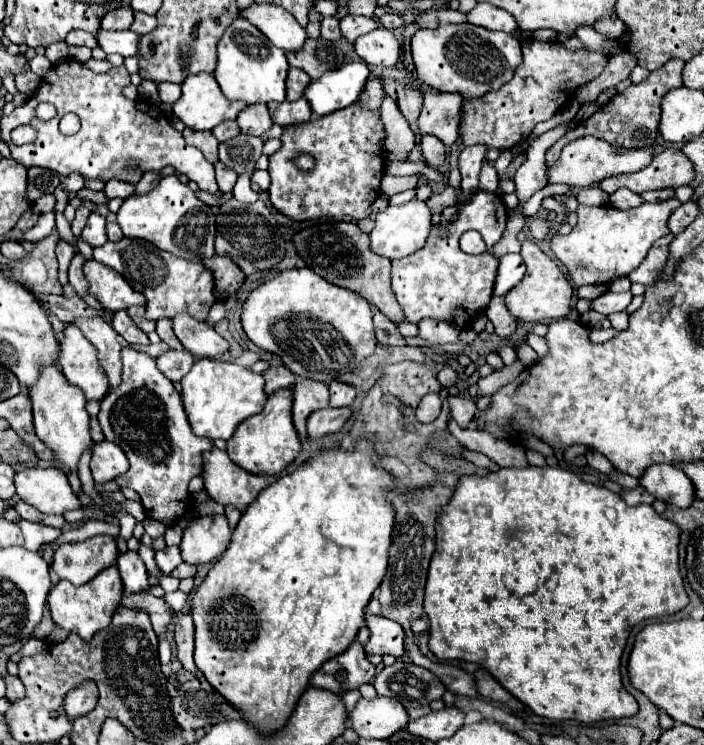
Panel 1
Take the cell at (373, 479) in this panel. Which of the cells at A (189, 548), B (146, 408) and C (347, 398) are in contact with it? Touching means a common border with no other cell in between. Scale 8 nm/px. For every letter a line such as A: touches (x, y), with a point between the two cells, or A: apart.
A: touches (224, 550)
B: apart
C: apart

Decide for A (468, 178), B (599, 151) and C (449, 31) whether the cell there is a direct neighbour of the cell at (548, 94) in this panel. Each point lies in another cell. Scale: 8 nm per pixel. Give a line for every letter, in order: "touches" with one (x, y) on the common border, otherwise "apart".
A: touches (478, 143)
B: apart
C: touches (507, 81)

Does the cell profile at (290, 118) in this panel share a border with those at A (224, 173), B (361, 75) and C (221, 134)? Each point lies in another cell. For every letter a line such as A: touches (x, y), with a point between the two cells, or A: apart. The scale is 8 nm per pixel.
A: apart
B: touches (309, 104)
C: apart

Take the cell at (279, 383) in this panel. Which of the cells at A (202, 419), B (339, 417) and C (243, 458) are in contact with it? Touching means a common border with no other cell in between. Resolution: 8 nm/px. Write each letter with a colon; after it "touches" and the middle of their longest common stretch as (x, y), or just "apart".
A: touches (264, 385)
B: apart
C: touches (280, 390)

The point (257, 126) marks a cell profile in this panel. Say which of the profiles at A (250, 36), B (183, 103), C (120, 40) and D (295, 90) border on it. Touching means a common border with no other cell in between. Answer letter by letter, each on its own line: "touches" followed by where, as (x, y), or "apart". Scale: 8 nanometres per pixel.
A: touches (256, 103)
B: touches (239, 112)
C: apart
D: apart

